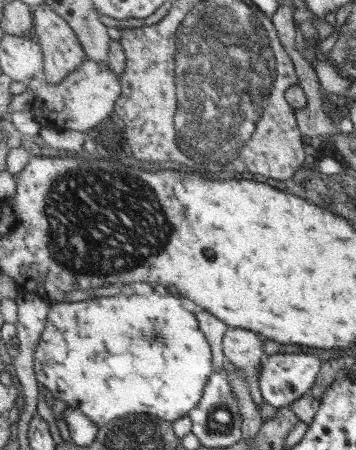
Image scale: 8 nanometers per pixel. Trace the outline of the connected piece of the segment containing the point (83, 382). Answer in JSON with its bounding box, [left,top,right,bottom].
[34,287,215,427]

